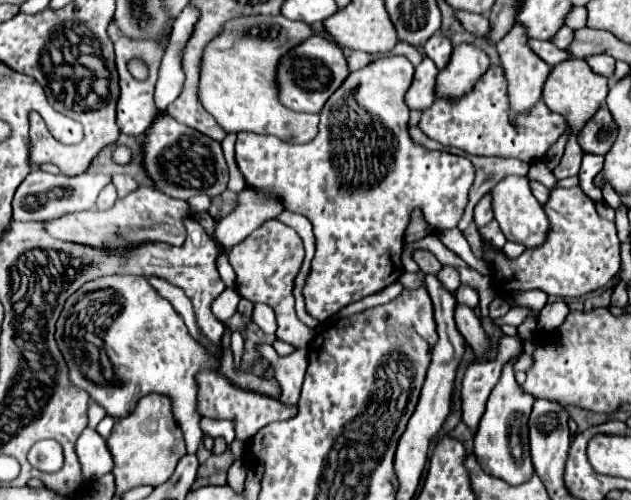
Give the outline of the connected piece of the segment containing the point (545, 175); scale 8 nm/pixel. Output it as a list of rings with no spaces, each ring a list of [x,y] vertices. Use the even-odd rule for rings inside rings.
[[[533,163],[531,169],[529,169],[529,173],[527,173],[527,179],[529,179],[529,181],[539,181],[539,183],[543,183],[547,189],[557,187],[557,179],[555,179],[555,175],[545,167],[545,163]]]

